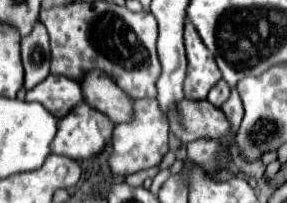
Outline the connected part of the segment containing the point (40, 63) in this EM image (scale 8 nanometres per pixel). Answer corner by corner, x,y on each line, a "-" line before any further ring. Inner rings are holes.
37,20
31,34
27,38
21,38
21,58
25,68
25,88
33,88
41,80
49,76
49,38
45,26

